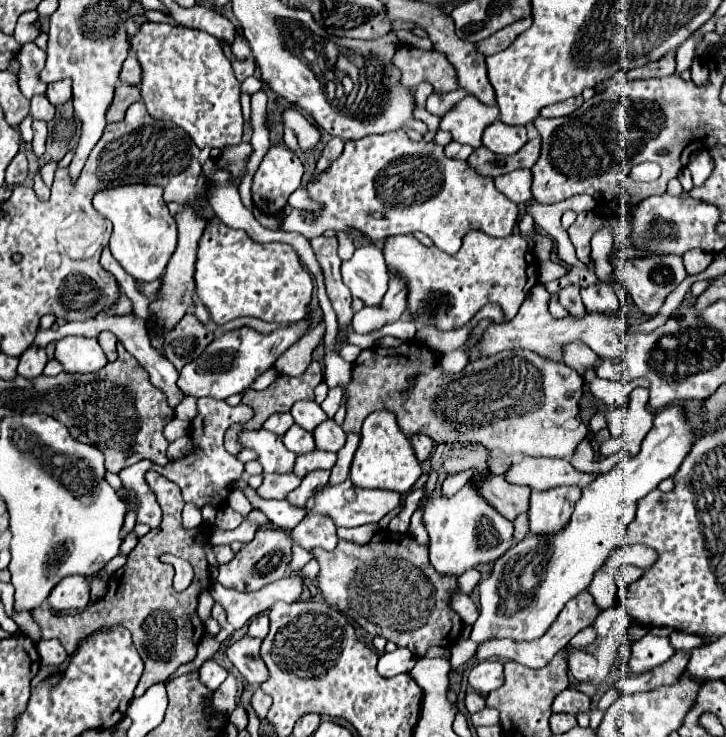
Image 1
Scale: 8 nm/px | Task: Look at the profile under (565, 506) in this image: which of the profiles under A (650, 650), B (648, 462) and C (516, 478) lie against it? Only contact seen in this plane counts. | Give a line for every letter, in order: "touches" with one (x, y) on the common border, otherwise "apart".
A: apart
B: touches (565, 524)
C: touches (557, 486)

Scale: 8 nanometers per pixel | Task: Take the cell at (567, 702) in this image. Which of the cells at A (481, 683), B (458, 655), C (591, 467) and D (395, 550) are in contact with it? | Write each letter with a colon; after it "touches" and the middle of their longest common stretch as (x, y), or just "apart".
A: apart
B: apart
C: apart
D: apart

